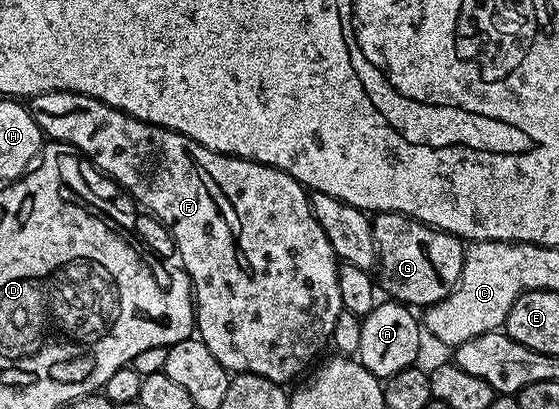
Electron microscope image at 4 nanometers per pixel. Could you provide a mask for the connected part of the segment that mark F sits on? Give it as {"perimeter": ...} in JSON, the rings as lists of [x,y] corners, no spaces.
{"perimeter":[[[52,90],[36,94],[34,98],[28,99],[27,105],[33,114],[35,124],[39,124],[41,133],[46,139],[54,142],[66,142],[78,154],[84,154],[105,177],[113,179],[142,211],[150,210],[169,229],[169,234],[173,237],[172,245],[176,247],[183,268],[189,274],[189,281],[193,283],[196,337],[200,338],[203,344],[207,344],[207,348],[211,348],[211,356],[215,356],[215,360],[219,360],[219,364],[223,364],[225,370],[238,374],[254,374],[255,376],[263,376],[272,382],[289,384],[289,381],[324,346],[330,345],[335,320],[339,320],[342,312],[339,284],[337,283],[339,260],[331,248],[331,240],[327,240],[323,228],[319,228],[319,220],[315,220],[315,216],[311,212],[309,194],[300,182],[296,182],[291,176],[287,176],[287,172],[274,166],[264,166],[251,160],[232,158],[226,154],[211,152],[211,148],[203,148],[203,144],[191,140],[191,136],[183,136],[174,130],[144,122],[135,116],[124,114],[122,110],[111,108],[91,96],[83,96],[66,90]]]}

